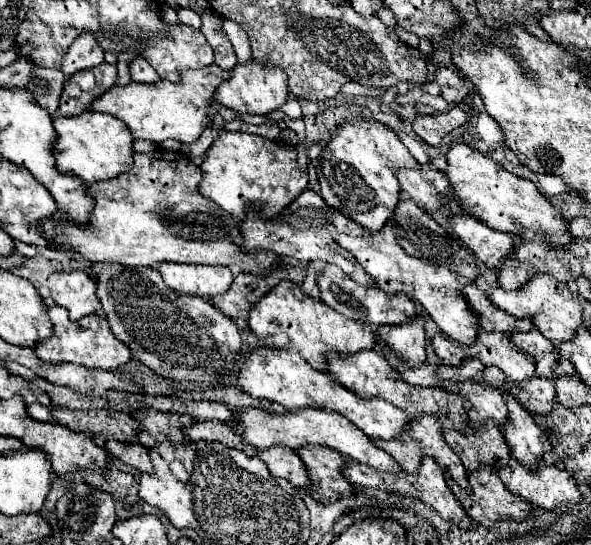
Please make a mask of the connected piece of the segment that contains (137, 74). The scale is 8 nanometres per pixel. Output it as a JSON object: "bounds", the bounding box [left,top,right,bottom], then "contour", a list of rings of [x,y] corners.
{"bounds":[130,57,160,83],"contour":[[[136,57],[130,63],[130,75],[132,75],[132,81],[136,81],[136,83],[156,83],[156,81],[160,81],[160,75],[142,57]]]}

